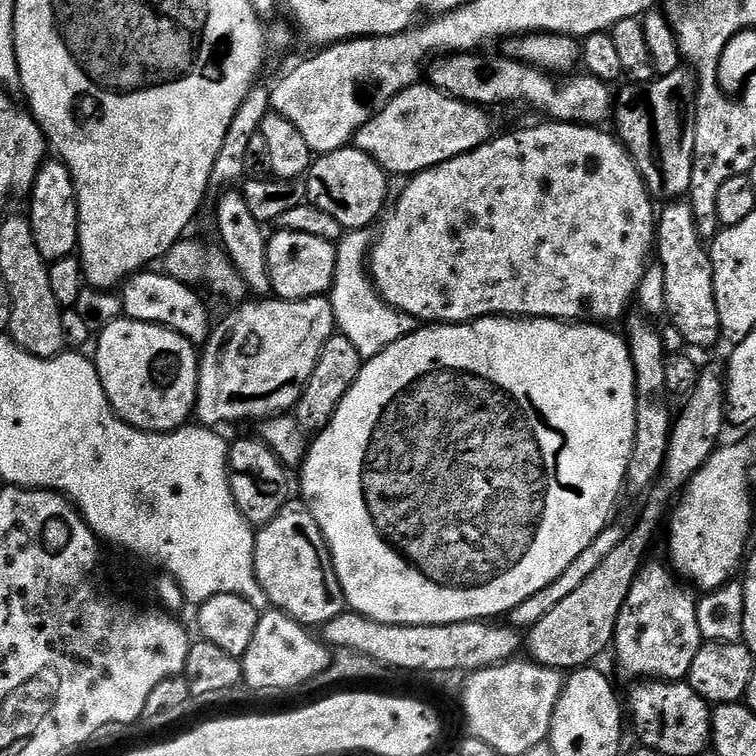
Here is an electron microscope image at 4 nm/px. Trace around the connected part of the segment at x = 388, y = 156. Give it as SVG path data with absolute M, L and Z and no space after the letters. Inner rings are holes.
M431 83L411 84L378 115L372 116L366 126L357 130L354 144L378 161L385 173L411 178L417 172L425 172L427 168L438 166L450 158L473 152L493 139L492 120L488 112L487 107L447 96L432 87Z

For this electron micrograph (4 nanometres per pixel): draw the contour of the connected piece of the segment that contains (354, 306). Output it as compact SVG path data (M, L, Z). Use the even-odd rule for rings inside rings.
M337 251L336 273L332 279L330 299L339 335L350 338L350 343L354 350L358 350L361 361L374 358L382 350L386 350L386 346L406 338L418 328L415 316L399 312L380 297L366 271L365 253L363 256L360 252Z

